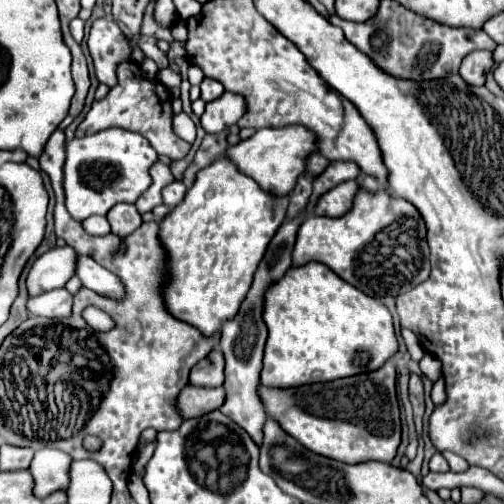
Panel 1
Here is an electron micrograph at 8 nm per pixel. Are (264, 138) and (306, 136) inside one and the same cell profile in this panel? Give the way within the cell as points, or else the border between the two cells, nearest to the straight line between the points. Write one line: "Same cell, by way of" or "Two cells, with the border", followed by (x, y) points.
Same cell, by way of (285, 138)

